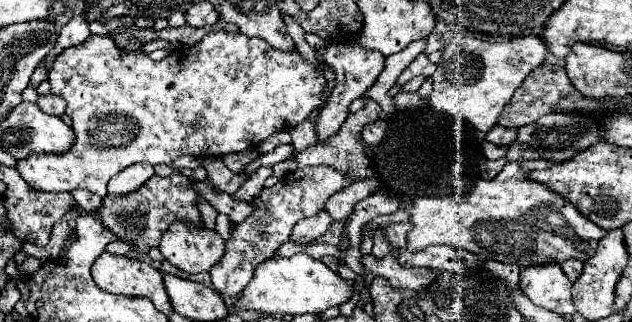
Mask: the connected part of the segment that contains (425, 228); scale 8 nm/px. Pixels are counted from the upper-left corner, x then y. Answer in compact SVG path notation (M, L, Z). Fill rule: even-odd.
M508 162L496 178L478 179L474 190L464 196L438 196L438 198L424 196L416 198L408 210L412 212L410 222L414 224L414 228L408 232L410 252L422 250L430 244L450 244L454 248L478 254L480 258L486 260L516 266L540 266L546 262L564 262L568 258L578 260L580 256L586 254L590 256L594 252L596 242L602 238L602 230L594 222L582 216L576 206L566 202L566 198L550 190L546 184L532 180L530 172L526 172L518 162Z

